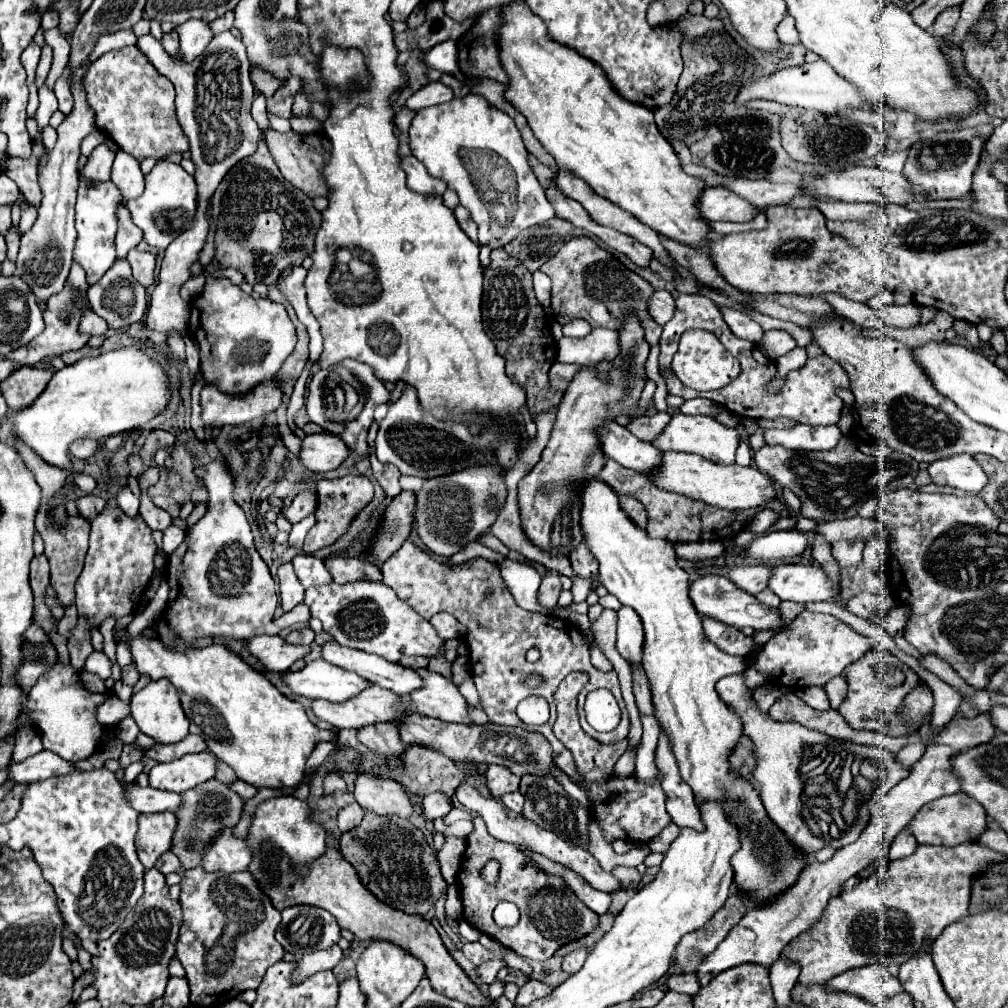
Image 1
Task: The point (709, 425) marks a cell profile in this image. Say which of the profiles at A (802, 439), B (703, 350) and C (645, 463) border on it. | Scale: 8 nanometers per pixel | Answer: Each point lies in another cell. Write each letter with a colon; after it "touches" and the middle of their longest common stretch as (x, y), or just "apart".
A: apart
B: apart
C: touches (657, 447)

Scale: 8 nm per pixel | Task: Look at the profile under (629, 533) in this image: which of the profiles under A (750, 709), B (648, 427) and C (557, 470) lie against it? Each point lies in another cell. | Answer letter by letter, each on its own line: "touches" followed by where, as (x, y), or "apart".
A: touches (776, 823)
B: apart
C: touches (580, 507)

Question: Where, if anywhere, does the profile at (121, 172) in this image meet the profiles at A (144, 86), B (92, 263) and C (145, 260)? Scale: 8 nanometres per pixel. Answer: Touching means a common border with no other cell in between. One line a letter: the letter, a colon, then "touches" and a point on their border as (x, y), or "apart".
A: touches (130, 154)
B: touches (119, 190)
C: apart

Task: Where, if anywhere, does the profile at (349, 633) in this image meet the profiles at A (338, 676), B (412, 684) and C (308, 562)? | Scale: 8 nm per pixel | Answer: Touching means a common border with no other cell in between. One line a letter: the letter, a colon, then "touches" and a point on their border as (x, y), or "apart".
A: apart
B: touches (365, 651)
C: touches (318, 584)

